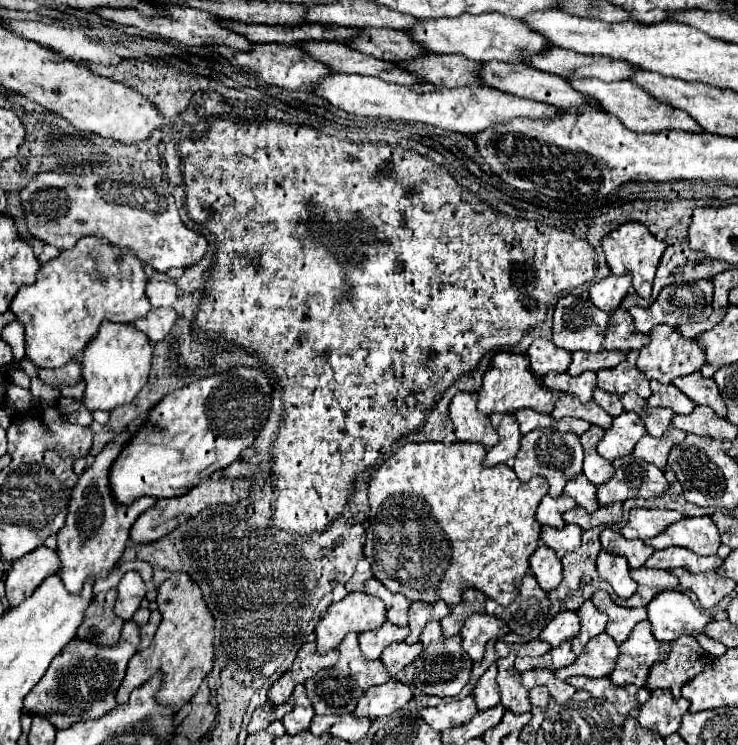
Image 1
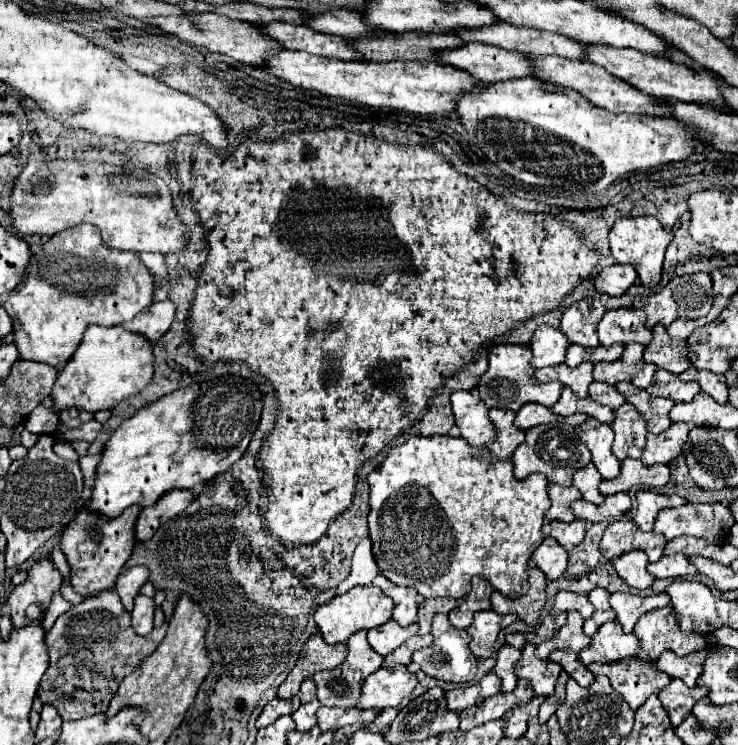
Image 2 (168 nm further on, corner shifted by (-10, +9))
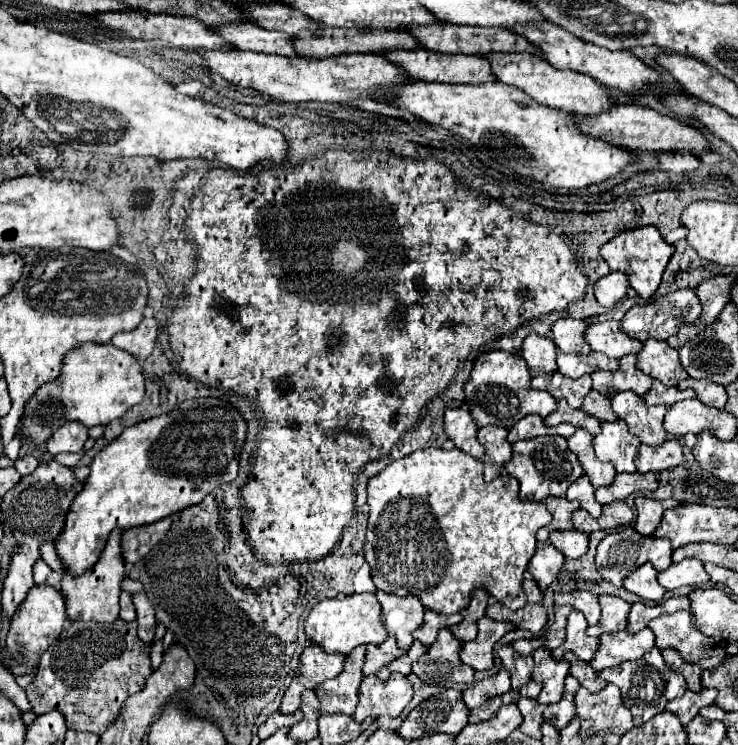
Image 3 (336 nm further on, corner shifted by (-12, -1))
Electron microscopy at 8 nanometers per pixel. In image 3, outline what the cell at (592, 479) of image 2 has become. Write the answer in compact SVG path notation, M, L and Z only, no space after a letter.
M582 475L576 483L572 483L572 487L568 487L566 499L580 501L582 509L586 509L592 517L600 517L602 515L602 505L596 503L594 487L592 487L592 483L590 483L590 479L586 475Z

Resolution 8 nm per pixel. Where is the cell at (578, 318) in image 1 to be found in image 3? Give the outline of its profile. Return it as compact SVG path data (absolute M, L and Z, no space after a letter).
M558 319L552 325L552 341L558 345L562 353L576 353L576 355L590 355L592 349L584 341L584 331L586 331L586 321L578 319Z

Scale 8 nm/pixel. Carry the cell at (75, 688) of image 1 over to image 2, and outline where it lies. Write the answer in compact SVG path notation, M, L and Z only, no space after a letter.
M138 595L132 609L132 627L138 635L148 635L154 627L154 599Z

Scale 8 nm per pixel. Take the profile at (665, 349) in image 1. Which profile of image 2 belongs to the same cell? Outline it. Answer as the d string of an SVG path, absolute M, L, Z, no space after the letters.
M654 325L652 327L654 339L646 345L644 349L644 361L654 363L660 369L666 369L674 375L680 375L686 367L692 363L686 359L686 341L672 339L666 333L664 325Z

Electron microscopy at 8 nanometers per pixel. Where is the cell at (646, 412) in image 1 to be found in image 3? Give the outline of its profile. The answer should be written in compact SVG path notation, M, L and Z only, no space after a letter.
M624 391L612 397L612 409L620 419L628 423L628 429L644 445L662 445L666 441L664 415L666 407L650 407L632 391Z

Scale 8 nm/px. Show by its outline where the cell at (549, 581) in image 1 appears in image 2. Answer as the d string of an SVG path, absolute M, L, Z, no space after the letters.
M544 537L544 541L532 553L532 561L536 563L538 569L542 569L548 581L554 581L562 577L568 565L568 553L552 537Z

